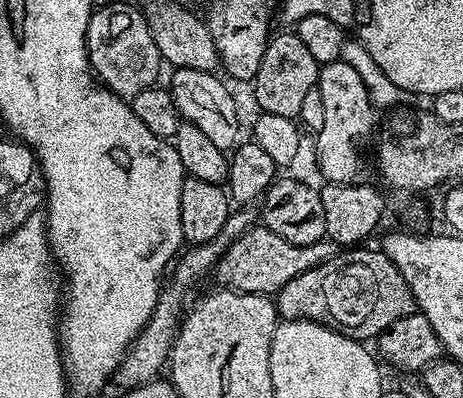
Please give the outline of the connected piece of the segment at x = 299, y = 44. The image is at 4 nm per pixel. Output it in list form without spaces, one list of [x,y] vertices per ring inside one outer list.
[[[296,33],[274,34],[265,47],[263,61],[259,61],[259,69],[251,81],[253,99],[264,113],[275,113],[278,117],[296,120],[307,93],[318,86],[318,70],[315,57],[311,57],[311,52],[303,46],[303,41],[299,41]]]

